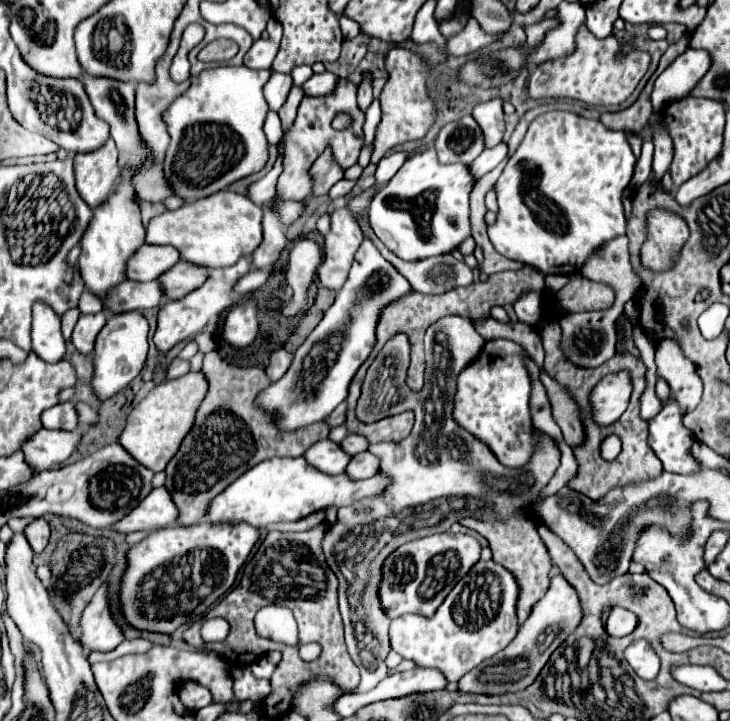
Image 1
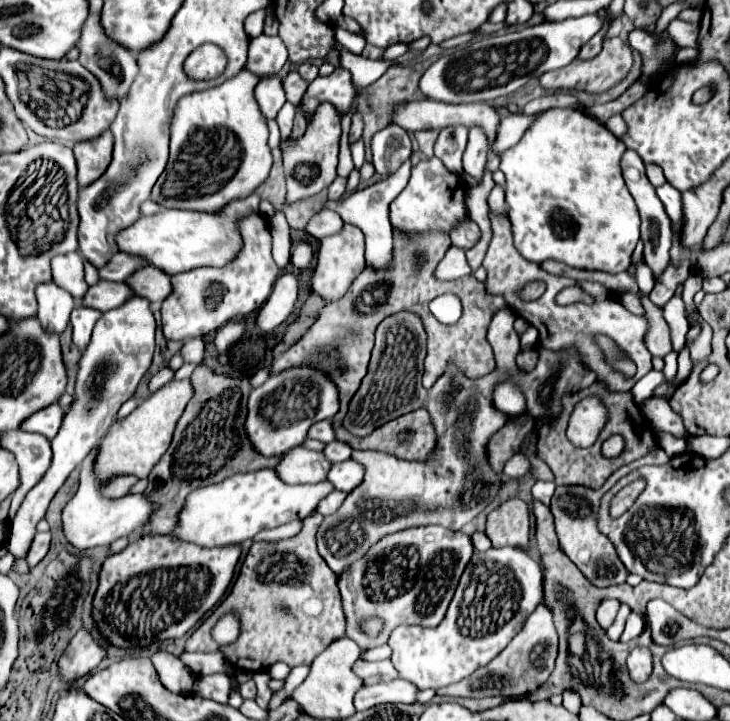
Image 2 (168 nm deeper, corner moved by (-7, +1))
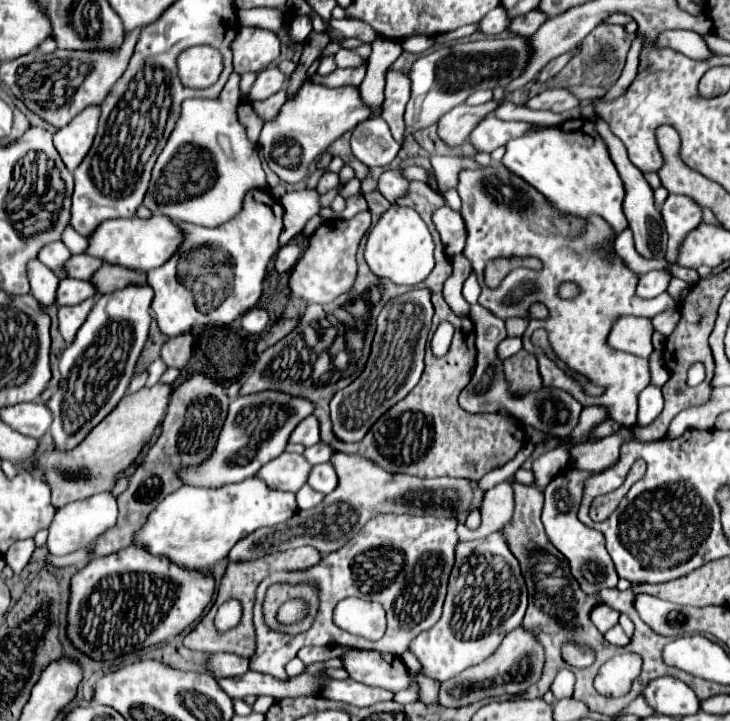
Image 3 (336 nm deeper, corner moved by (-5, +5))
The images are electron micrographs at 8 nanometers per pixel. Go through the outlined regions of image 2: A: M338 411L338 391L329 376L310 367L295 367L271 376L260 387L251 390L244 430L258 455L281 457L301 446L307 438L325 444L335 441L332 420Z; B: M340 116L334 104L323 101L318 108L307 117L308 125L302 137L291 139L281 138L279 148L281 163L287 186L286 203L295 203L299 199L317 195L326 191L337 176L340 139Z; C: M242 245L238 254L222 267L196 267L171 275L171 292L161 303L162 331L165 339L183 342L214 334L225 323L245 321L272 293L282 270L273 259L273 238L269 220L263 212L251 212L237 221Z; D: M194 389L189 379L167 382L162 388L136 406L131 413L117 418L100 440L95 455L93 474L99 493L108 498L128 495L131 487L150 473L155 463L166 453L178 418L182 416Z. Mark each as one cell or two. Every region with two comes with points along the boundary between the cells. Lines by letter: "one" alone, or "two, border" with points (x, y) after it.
A: two, border (331, 420), (329, 418), (318, 420), (307, 431), (307, 437)
B: one
C: one
D: two, border (137, 479), (132, 474), (118, 475), (105, 485), (98, 487)

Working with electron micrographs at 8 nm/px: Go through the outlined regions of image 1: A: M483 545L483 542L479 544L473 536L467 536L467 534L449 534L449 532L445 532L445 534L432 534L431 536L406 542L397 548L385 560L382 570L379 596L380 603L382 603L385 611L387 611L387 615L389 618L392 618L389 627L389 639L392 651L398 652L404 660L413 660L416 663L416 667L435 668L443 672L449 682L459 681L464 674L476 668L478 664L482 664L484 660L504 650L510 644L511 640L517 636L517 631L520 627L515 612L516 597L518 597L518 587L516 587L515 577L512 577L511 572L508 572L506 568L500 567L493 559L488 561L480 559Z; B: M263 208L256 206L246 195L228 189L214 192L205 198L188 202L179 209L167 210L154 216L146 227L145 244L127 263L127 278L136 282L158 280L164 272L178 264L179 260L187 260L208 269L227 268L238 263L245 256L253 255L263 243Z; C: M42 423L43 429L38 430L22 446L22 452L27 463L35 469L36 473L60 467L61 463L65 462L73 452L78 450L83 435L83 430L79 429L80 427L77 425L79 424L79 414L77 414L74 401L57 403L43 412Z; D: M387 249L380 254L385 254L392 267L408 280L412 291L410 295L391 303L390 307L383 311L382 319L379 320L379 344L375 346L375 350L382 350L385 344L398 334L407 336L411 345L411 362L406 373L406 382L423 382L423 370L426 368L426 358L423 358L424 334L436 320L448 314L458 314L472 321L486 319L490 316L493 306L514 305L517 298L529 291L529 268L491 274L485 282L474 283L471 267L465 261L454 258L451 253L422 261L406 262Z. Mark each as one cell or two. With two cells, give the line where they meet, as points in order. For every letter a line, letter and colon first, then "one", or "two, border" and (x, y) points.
A: two, border (480, 559), (448, 592), (430, 616), (420, 613), (404, 613), (392, 619)
B: two, border (145, 243), (172, 245), (182, 259)
C: two, border (43, 427), (63, 430), (78, 429)
D: two, border (472, 282), (466, 286), (451, 288), (442, 294), (412, 291)

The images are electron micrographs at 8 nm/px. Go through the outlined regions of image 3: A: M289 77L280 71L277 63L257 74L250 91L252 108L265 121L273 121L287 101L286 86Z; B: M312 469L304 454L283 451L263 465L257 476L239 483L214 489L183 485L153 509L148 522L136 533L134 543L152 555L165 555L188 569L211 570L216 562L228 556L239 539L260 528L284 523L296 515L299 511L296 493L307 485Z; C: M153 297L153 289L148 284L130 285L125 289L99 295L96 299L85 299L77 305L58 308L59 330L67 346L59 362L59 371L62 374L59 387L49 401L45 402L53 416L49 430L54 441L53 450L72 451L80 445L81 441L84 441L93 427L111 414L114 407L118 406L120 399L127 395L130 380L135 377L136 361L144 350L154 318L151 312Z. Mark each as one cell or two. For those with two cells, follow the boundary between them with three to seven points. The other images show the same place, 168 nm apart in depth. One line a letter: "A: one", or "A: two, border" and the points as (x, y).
A: two, border (285, 88), (281, 88), (266, 98), (252, 100)
B: two, border (257, 477), (263, 479), (273, 489), (293, 491), (295, 493)
C: two, border (96, 299), (85, 320), (76, 331), (74, 338), (67, 344)

